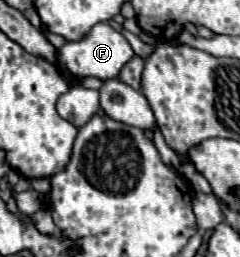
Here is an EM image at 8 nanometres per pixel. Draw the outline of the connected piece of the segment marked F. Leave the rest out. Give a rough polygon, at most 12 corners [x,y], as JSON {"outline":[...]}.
{"outline":[[110,23],[58,49],[76,77],[114,79],[134,49]]}

